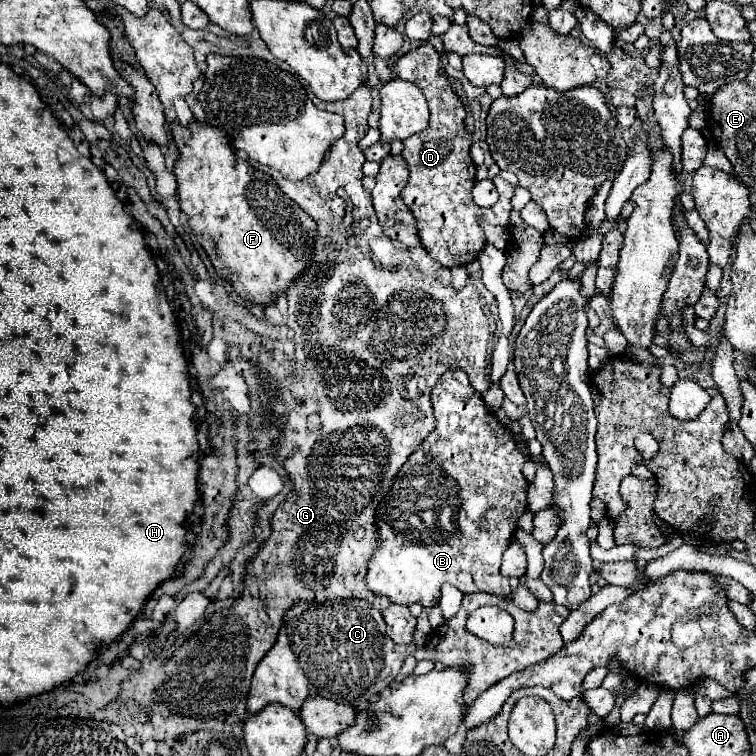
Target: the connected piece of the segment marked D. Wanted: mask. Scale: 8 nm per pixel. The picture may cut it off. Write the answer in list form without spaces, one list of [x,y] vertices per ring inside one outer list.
[[[422,43],[418,49],[408,51],[394,65],[394,73],[400,79],[412,81],[422,89],[430,107],[428,127],[404,141],[402,157],[408,165],[410,179],[402,191],[402,199],[416,217],[416,227],[420,229],[420,239],[426,251],[450,269],[454,265],[472,263],[486,245],[486,235],[480,227],[480,221],[502,227],[508,225],[514,189],[500,176],[496,176],[493,183],[500,193],[500,199],[494,207],[482,209],[474,203],[472,187],[476,181],[476,165],[470,159],[472,135],[464,129],[466,111],[460,97],[452,91],[448,79],[440,75],[440,69],[440,55],[432,43]]]

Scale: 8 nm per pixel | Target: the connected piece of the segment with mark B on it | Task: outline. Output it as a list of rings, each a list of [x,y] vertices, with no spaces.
[[[448,369],[444,377],[436,381],[432,389],[432,407],[436,429],[422,441],[416,453],[408,457],[388,495],[376,507],[374,523],[378,545],[368,561],[364,581],[372,593],[384,595],[400,605],[412,605],[416,601],[424,607],[432,605],[440,597],[442,583],[452,583],[462,593],[486,591],[506,597],[510,595],[510,583],[500,575],[500,559],[512,541],[520,515],[526,511],[528,483],[522,475],[526,455],[518,451],[514,433],[486,407],[462,369]]]

